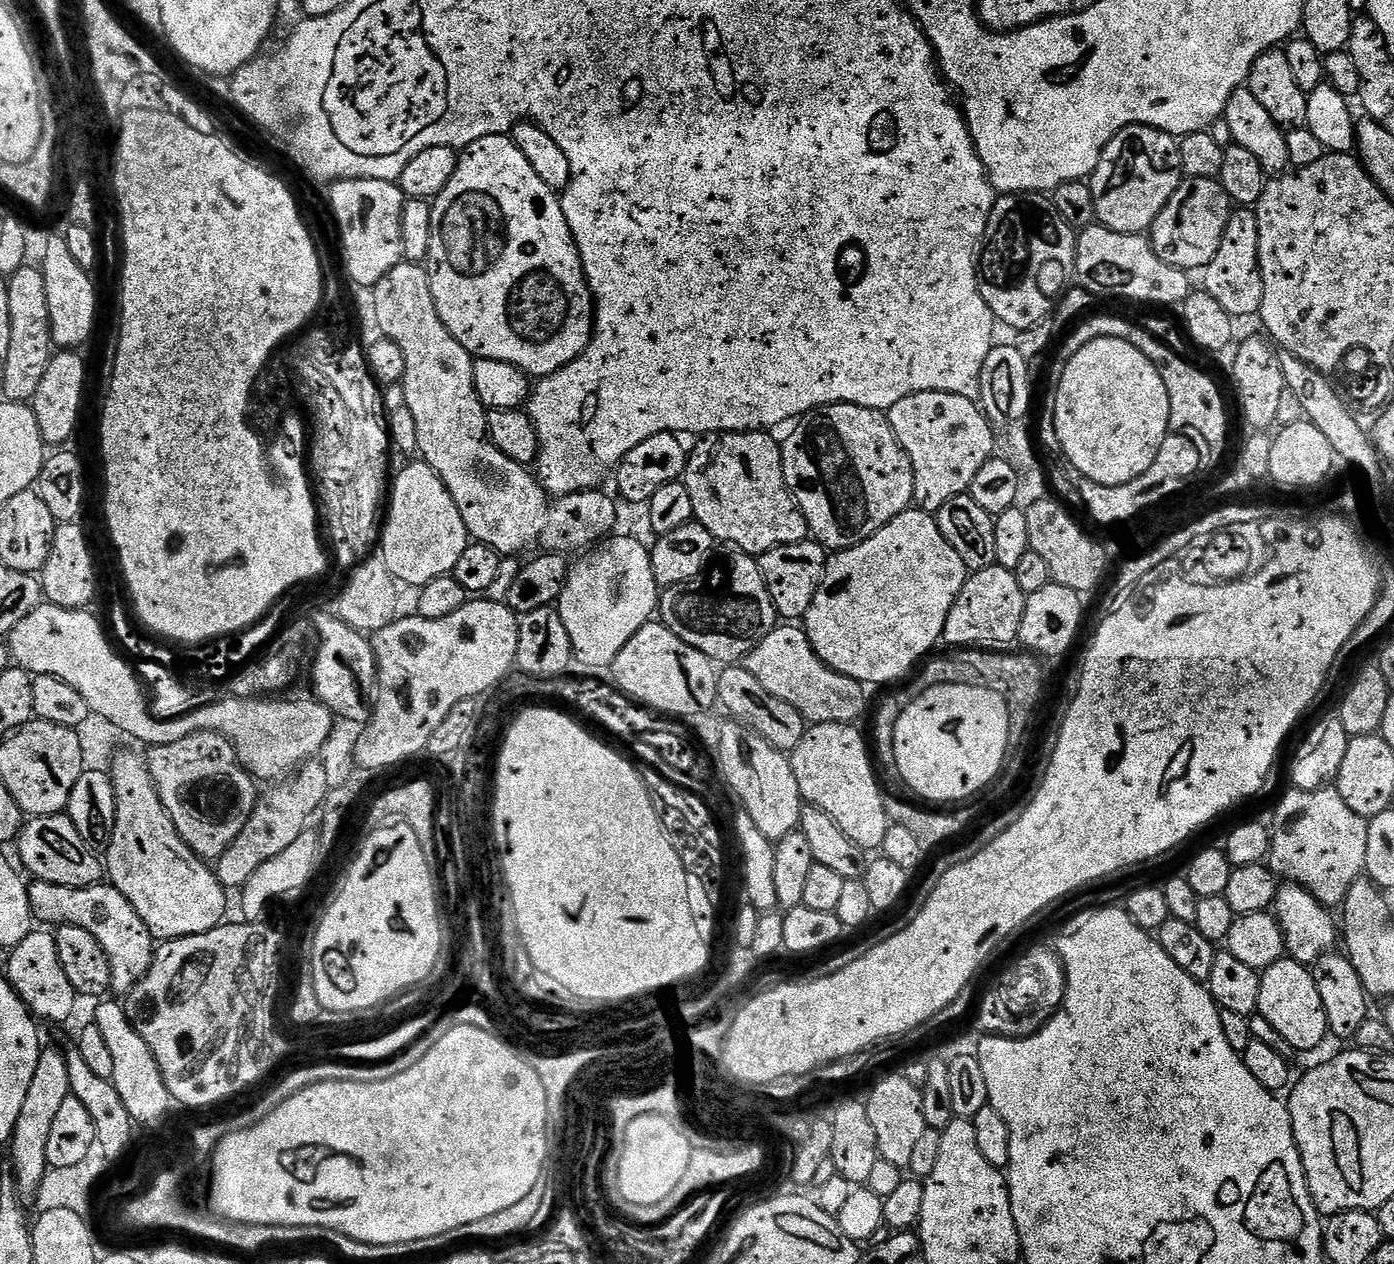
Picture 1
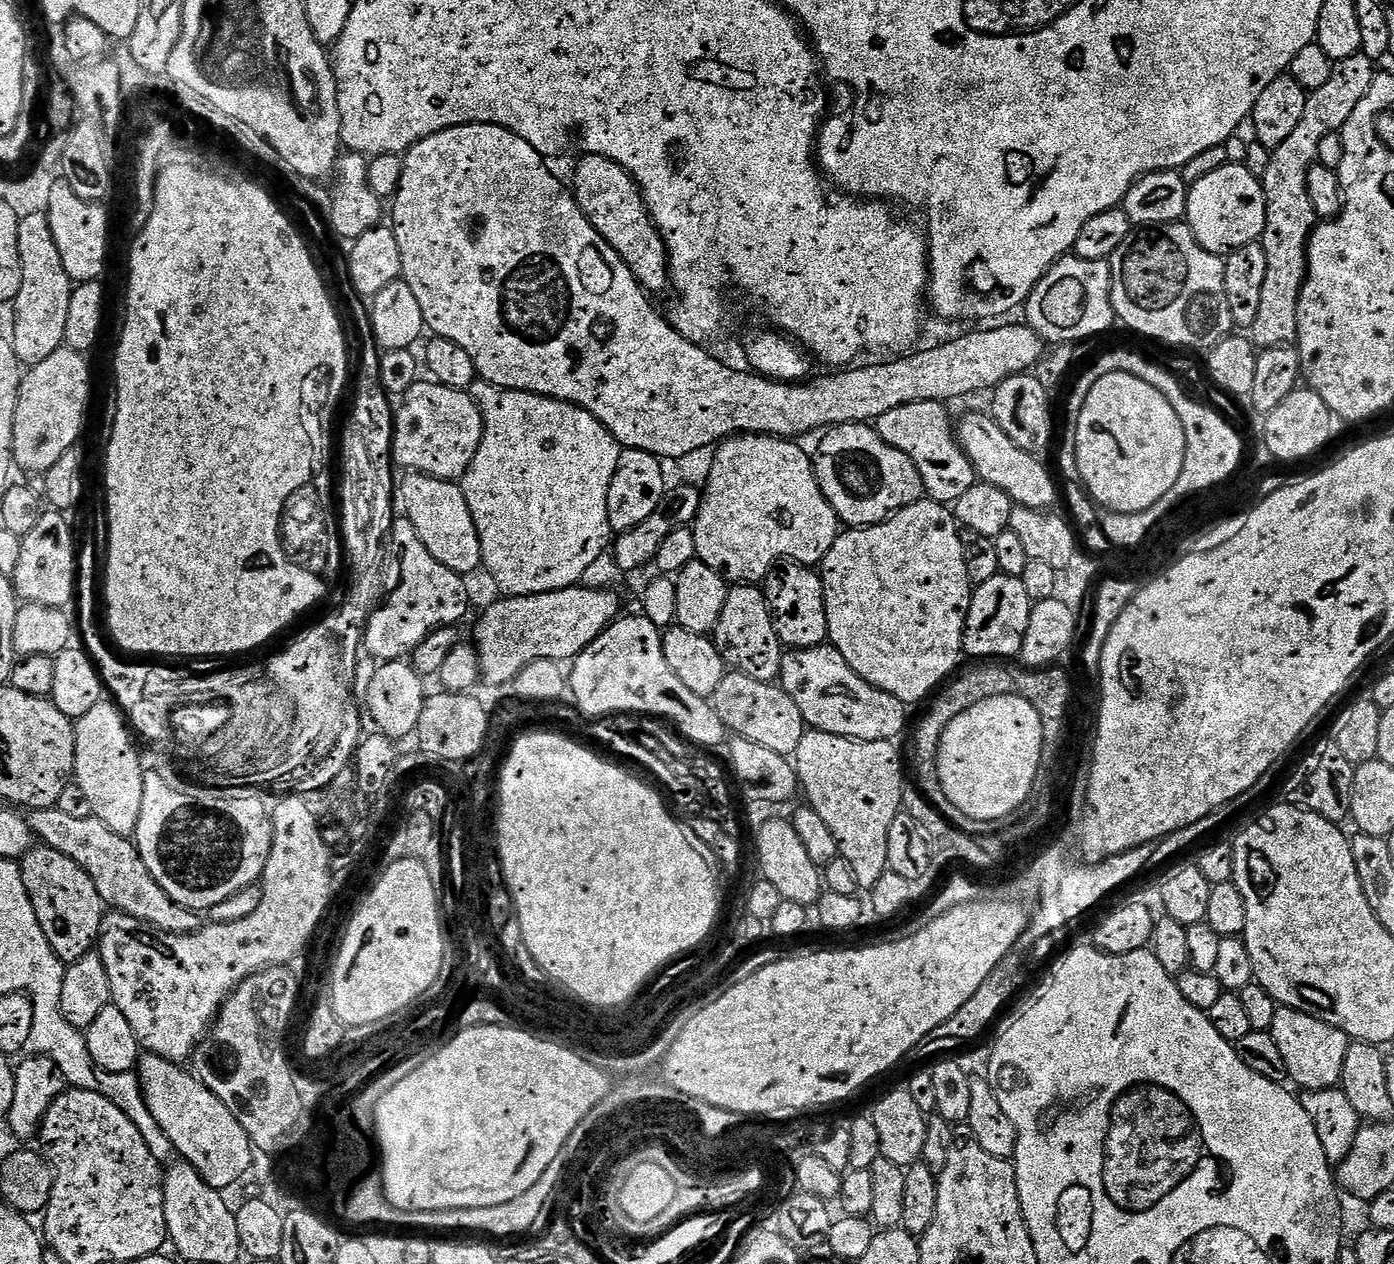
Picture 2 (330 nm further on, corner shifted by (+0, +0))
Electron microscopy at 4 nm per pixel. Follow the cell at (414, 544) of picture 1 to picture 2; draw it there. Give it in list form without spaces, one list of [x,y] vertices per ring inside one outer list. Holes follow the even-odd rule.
[[[408,474],[398,484],[398,496],[404,499],[403,515],[414,526],[417,538],[450,570],[468,578],[475,568],[481,567],[480,543],[478,530],[474,526],[474,518],[470,514],[470,506],[466,506],[464,489],[459,483],[451,480],[439,480],[433,476]]]

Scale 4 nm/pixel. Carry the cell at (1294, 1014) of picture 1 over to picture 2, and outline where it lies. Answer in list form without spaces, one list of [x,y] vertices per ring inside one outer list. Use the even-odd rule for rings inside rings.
[[[1283,1006],[1277,1007],[1271,1033],[1274,1042],[1278,1042],[1278,1050],[1286,1061],[1288,1078],[1293,1085],[1296,1083],[1304,1092],[1326,1090],[1339,1085],[1342,1062],[1346,1062],[1346,1050],[1350,1043],[1346,1033],[1310,1014]]]

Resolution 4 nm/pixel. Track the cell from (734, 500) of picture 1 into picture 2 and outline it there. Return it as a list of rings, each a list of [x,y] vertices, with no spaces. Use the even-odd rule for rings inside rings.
[[[741,434],[723,441],[715,449],[708,481],[702,484],[700,509],[692,533],[696,559],[733,585],[759,585],[772,568],[785,560],[819,565],[842,531],[836,512],[818,486],[813,457],[809,453],[807,456],[796,444],[799,443],[779,436]]]

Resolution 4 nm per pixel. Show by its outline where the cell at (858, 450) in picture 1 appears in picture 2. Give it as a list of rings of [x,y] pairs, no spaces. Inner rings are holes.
[[[838,424],[829,428],[819,437],[820,445],[814,451],[814,467],[818,486],[836,512],[841,525],[852,528],[866,528],[869,524],[881,524],[906,506],[916,504],[925,499],[924,483],[910,458],[902,454],[902,450],[892,448],[876,432],[875,427],[868,424]]]

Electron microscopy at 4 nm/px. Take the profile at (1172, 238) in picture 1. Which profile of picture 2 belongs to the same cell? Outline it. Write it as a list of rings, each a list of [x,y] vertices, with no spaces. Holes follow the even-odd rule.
[[[1226,163],[1214,174],[1198,178],[1188,189],[1186,223],[1194,238],[1206,250],[1227,254],[1263,237],[1266,226],[1266,198],[1261,177],[1250,174],[1244,164]]]

